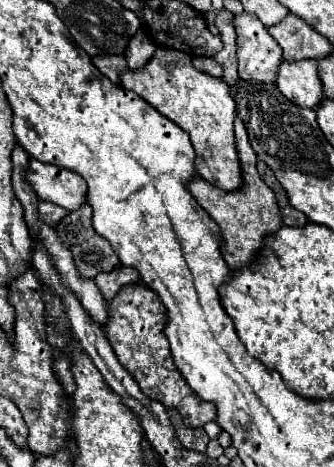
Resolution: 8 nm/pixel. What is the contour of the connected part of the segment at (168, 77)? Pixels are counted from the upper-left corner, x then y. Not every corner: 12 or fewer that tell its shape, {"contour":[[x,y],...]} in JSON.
{"contour":[[159,47],[121,73],[189,133],[195,169],[223,191],[243,179],[237,105],[187,53]]}

